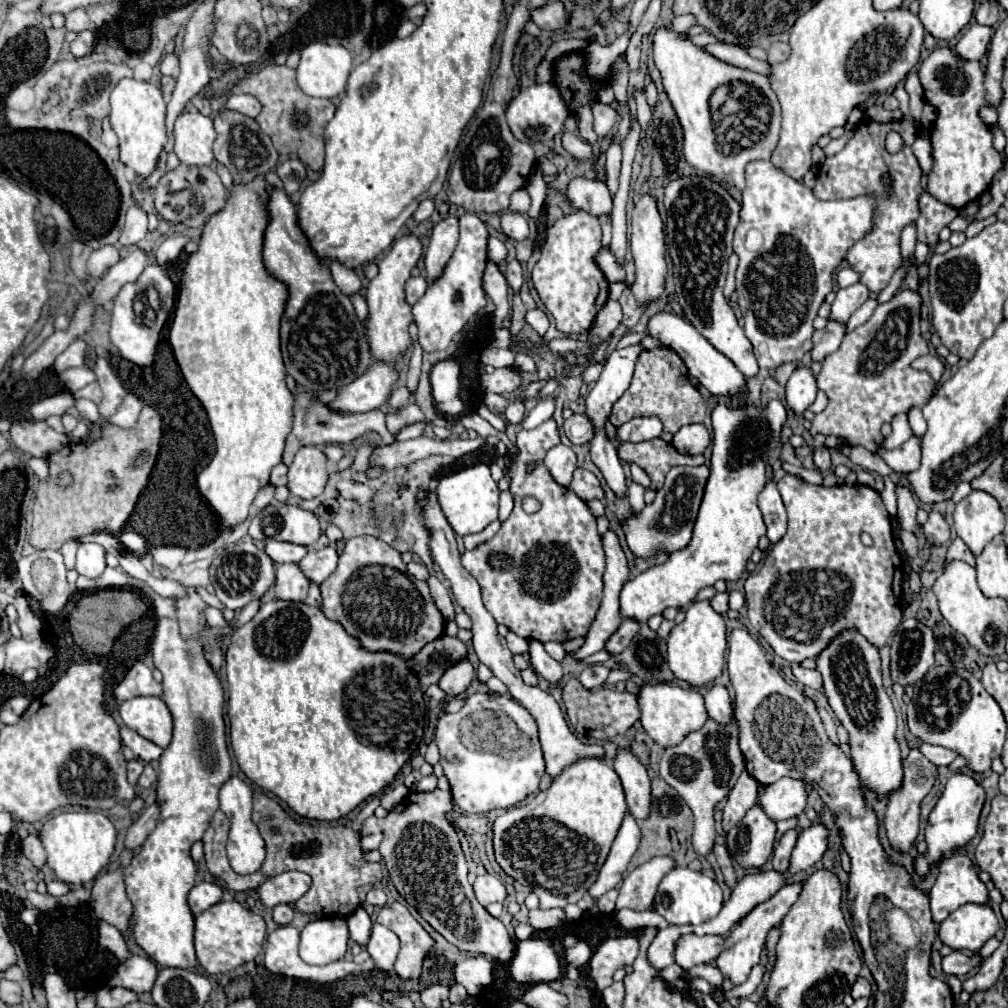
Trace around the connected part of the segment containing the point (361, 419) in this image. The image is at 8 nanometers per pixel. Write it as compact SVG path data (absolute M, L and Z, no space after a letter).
M295 394L295 422L293 422L293 430L287 436L285 442L285 452L283 452L283 464L289 466L295 452L301 446L323 446L323 444L349 444L355 438L363 436L367 430L375 430L381 434L383 444L393 444L395 438L391 436L391 432L385 426L385 414L379 410L371 410L365 414L337 414L331 412L325 404L321 404L319 400L313 402L311 394Z

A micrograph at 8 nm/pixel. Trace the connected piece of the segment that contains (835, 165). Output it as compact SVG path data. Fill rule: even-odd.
M863 120L857 126L853 138L847 142L847 146L839 154L827 158L817 174L813 194L819 200L839 200L857 196L871 196L875 200L873 228L861 240L857 240L845 256L849 268L859 274L859 282L865 284L871 292L881 292L889 284L895 270L901 266L901 230L907 224L915 222L919 216L917 200L923 194L923 188L919 184L921 168L911 152L911 144L915 142L917 134L919 132L911 120L899 120L891 124L875 124ZM891 130L899 132L905 140L905 148L897 154L889 154L885 150L885 136Z

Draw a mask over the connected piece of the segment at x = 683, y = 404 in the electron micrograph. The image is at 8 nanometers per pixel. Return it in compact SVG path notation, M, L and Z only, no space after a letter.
M663 346L643 350L639 354L633 382L613 405L611 415L615 416L615 428L637 416L659 416L665 430L679 430L685 424L703 422L707 416L707 406L699 390L689 382L687 366L679 358L679 354Z

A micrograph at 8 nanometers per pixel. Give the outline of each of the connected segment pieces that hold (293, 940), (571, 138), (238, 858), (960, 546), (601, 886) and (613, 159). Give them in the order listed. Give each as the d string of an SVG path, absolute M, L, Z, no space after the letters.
M291 924L277 926L267 938L265 966L273 974L283 974L301 980L313 980L321 984L337 982L343 974L351 974L355 964L349 960L337 960L327 966L307 966L298 953L300 933Z
M567 118L565 120L565 132L563 132L563 148L573 156L575 162L581 164L581 162L595 158L595 152L593 152L593 144L579 138L575 130L577 130L577 126L575 126L573 118Z
M231 776L221 792L219 792L219 800L221 800L221 812L229 818L231 822L231 830L229 830L229 838L227 838L227 856L231 862L231 868L237 874L251 874L257 872L265 860L265 842L255 826L255 822L251 820L251 788L239 780L237 776Z
M955 538L955 540L951 542L949 552L947 552L947 558L945 558L945 562L953 562L953 560L963 560L963 562L967 562L969 566L975 566L975 556L971 556L969 548L967 548L967 546L963 544L963 540L959 540L959 538Z
M627 814L619 832L617 832L617 838L611 846L611 852L599 870L595 884L589 888L589 894L593 898L603 896L611 888L617 888L631 856L635 854L635 850L639 846L639 840L641 840L641 830L639 830L635 818L631 814Z
M611 140L607 152L607 186L611 188L611 194L617 192L617 180L619 180L619 168L621 168L621 144L617 140Z

